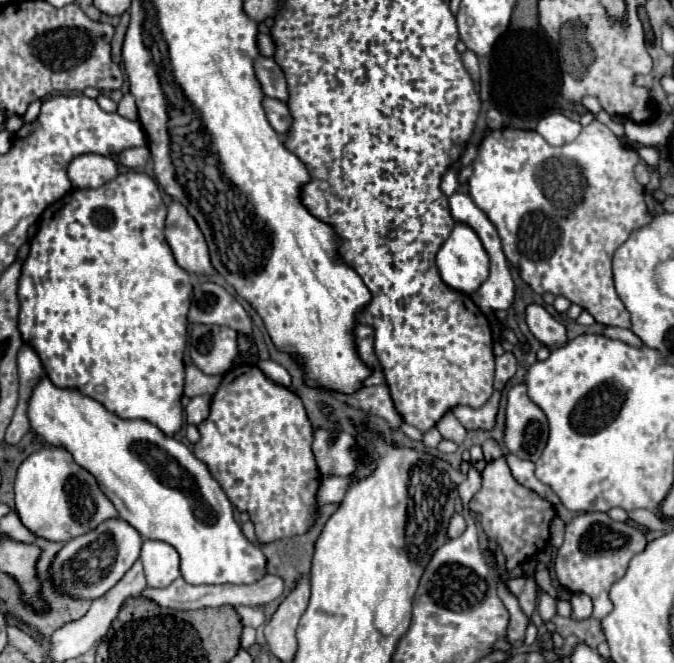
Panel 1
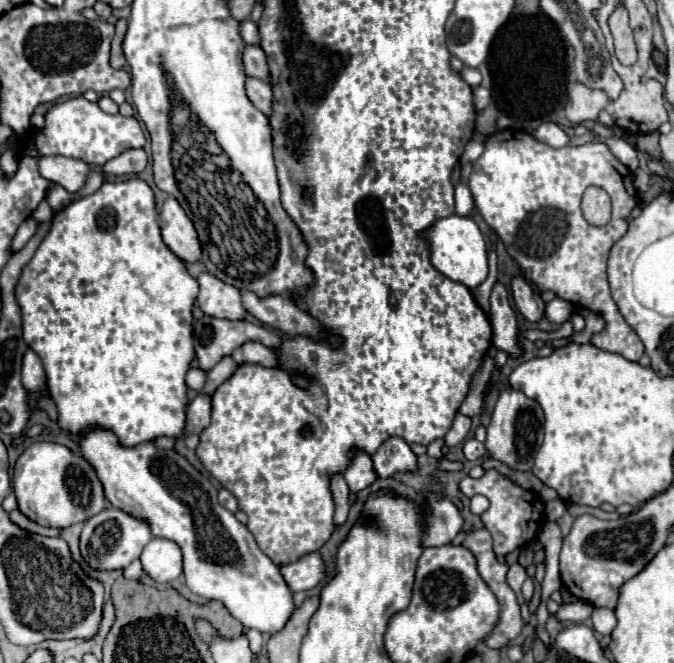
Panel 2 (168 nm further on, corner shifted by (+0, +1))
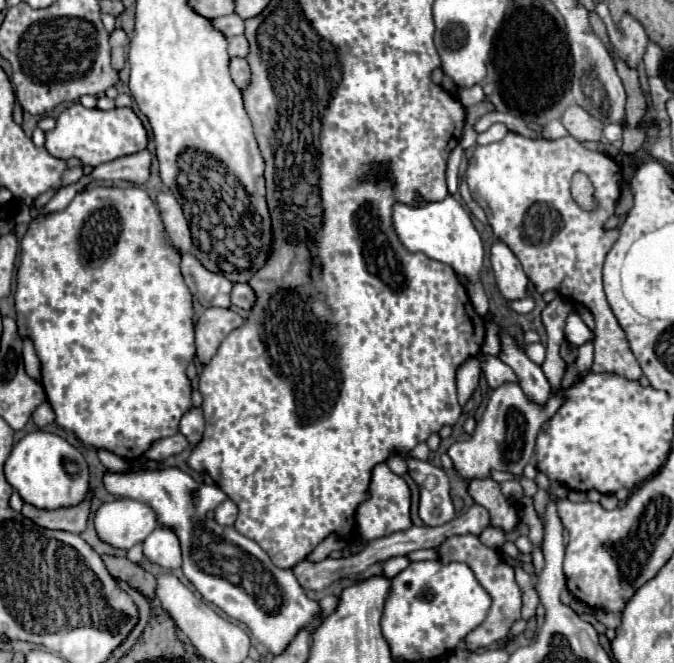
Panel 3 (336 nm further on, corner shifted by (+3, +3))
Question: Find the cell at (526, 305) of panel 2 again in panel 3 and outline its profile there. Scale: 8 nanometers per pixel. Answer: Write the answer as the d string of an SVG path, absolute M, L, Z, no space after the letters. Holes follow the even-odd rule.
M494 243L494 275L500 293L508 301L526 297L528 277L522 271L518 257L504 243Z

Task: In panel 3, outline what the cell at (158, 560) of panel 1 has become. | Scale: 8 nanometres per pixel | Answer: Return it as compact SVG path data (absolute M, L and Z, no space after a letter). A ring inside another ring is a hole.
M156 527L144 541L144 559L154 565L160 565L168 571L178 569L182 565L180 543L172 528Z

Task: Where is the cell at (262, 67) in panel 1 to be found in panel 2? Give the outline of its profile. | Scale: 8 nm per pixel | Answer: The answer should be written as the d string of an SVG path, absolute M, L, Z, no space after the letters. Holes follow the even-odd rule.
M245 45L245 49L243 49L243 65L245 65L245 73L249 77L259 77L263 81L269 81L267 57L263 55L263 49L259 45Z

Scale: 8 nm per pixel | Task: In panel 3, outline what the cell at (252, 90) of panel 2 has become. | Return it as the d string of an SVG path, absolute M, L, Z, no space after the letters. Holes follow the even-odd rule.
M234 57L230 61L230 73L232 73L232 79L234 83L240 87L240 89L246 89L252 81L252 71L248 69L248 61L246 59L238 59Z

